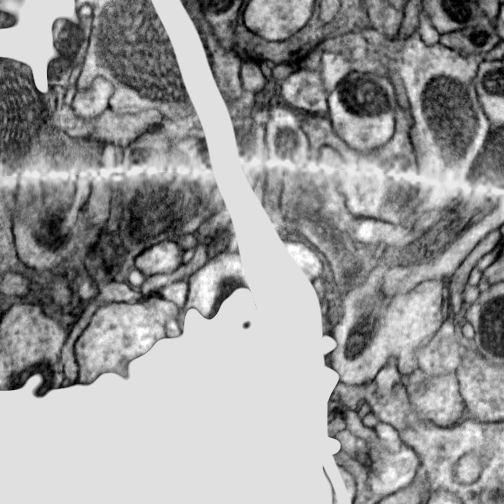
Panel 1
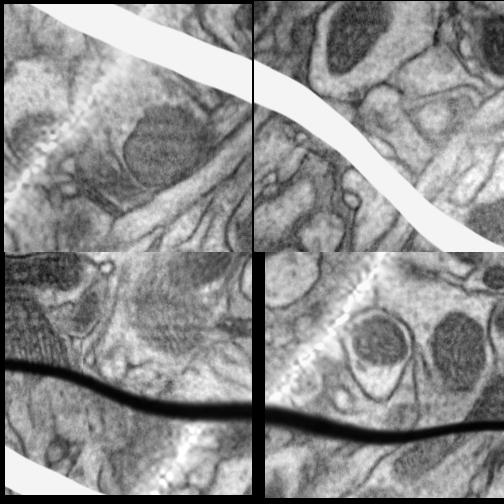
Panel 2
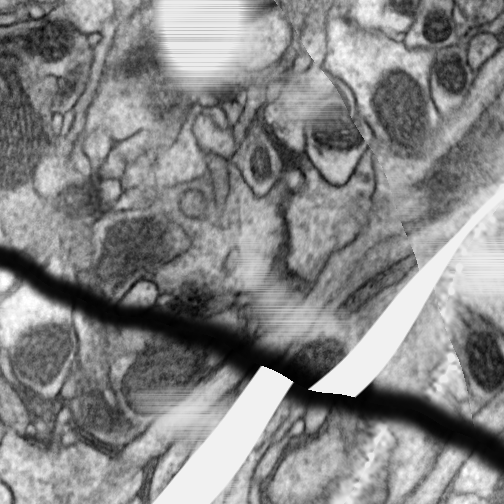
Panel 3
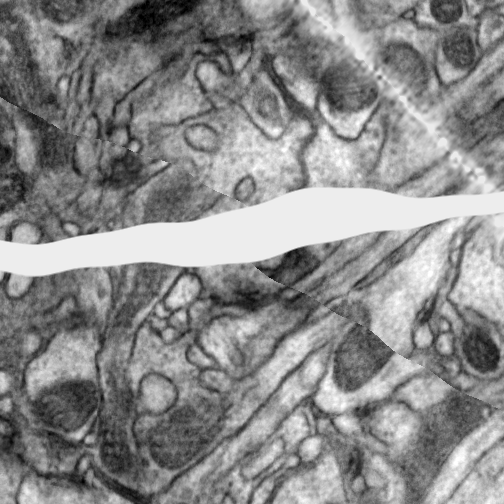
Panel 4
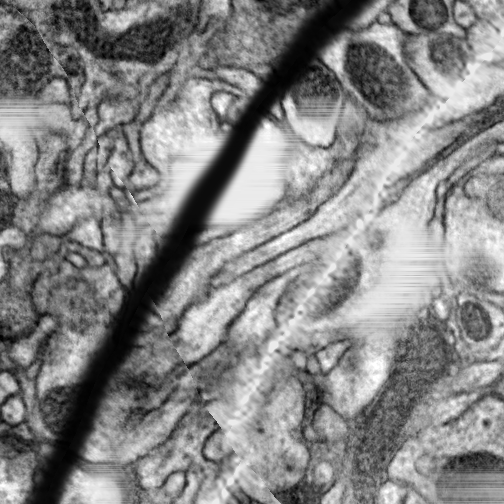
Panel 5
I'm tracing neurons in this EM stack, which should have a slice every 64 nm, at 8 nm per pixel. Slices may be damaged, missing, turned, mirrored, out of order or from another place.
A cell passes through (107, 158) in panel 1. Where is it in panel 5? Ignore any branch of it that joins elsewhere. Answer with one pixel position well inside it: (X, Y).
(130, 132)

